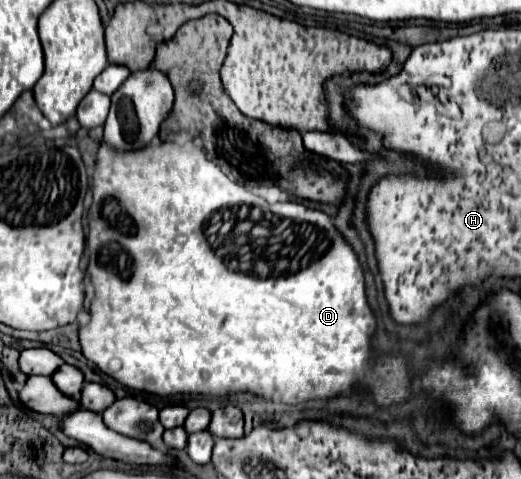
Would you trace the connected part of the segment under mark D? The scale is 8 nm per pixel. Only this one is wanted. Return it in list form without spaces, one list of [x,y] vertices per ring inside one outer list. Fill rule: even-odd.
[[[102,142],[96,154],[96,166],[92,174],[92,206],[88,228],[88,272],[94,284],[94,300],[90,302],[90,322],[86,326],[80,326],[78,338],[82,354],[102,372],[116,378],[120,384],[162,396],[176,392],[228,394],[246,388],[258,396],[262,394],[264,398],[282,404],[330,398],[332,394],[346,392],[356,382],[356,378],[366,380],[372,386],[372,398],[384,406],[408,400],[416,392],[418,384],[408,382],[402,358],[384,358],[378,360],[376,370],[370,368],[370,334],[374,332],[374,316],[370,314],[366,302],[364,274],[356,254],[336,232],[330,216],[320,210],[306,208],[298,202],[264,204],[264,198],[254,196],[242,186],[232,184],[232,180],[216,164],[212,164],[206,154],[192,142],[184,146],[178,146],[174,142],[162,142],[158,146],[148,144],[148,148],[144,146],[132,152],[114,150],[106,142]]]

